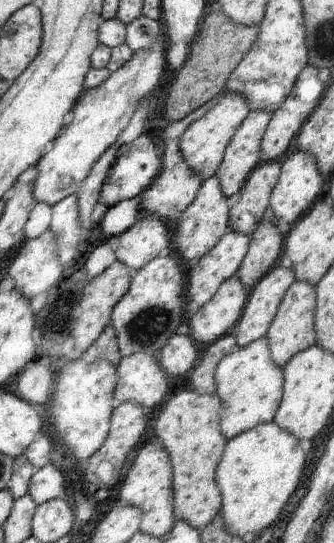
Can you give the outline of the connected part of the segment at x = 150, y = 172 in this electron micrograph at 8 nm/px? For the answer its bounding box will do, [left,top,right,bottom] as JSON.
[99,134,162,209]

